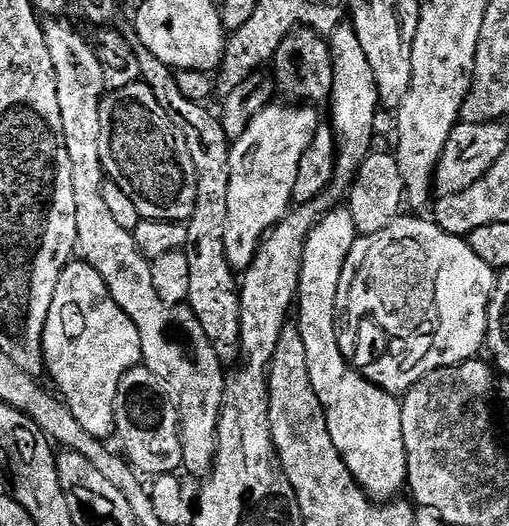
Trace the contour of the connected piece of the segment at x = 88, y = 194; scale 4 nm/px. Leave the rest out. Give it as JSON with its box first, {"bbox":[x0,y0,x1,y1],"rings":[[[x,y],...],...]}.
{"bbox":[43,18,227,475],"rings":[[[50,18],[43,23],[45,42],[52,55],[57,72],[57,92],[60,96],[58,115],[73,168],[73,188],[76,197],[77,249],[81,257],[108,284],[112,300],[136,324],[140,332],[142,362],[149,366],[160,380],[164,380],[180,399],[184,411],[184,426],[189,432],[182,435],[182,465],[185,473],[209,475],[218,455],[218,421],[226,400],[227,375],[222,375],[224,364],[216,356],[216,348],[208,340],[200,320],[190,311],[189,305],[165,306],[156,296],[152,284],[151,259],[145,258],[136,248],[134,235],[116,224],[108,204],[104,204],[102,184],[106,176],[104,167],[104,118],[102,100],[106,96],[100,62],[95,47],[66,22],[64,18]]]}

